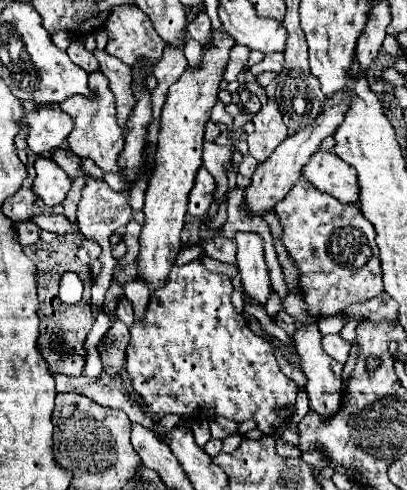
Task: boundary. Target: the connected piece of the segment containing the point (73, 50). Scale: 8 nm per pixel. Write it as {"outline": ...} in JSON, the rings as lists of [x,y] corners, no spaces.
{"outline":[[[73,39],[73,41],[71,41],[71,45],[67,47],[67,55],[71,57],[73,63],[77,63],[79,67],[83,67],[87,73],[99,69],[99,63],[97,63],[97,59],[93,57],[93,53],[89,53],[79,39]]]}

